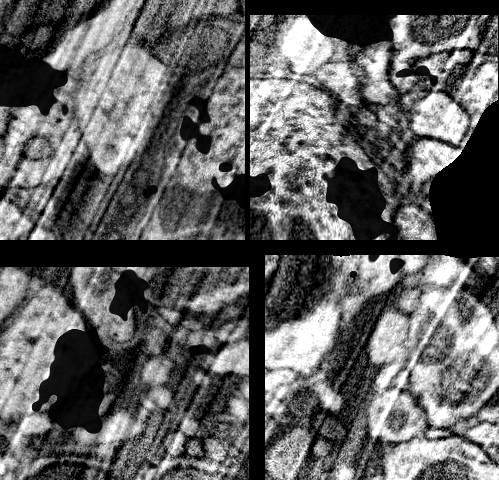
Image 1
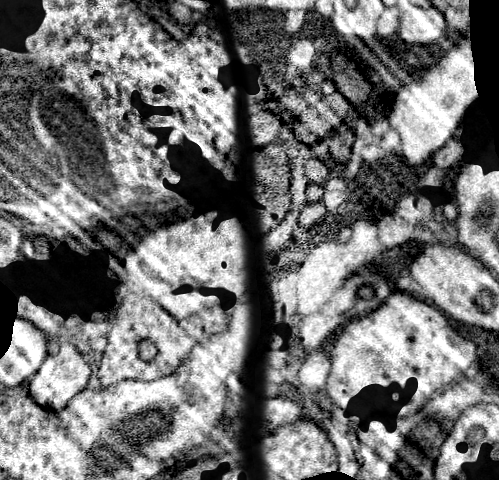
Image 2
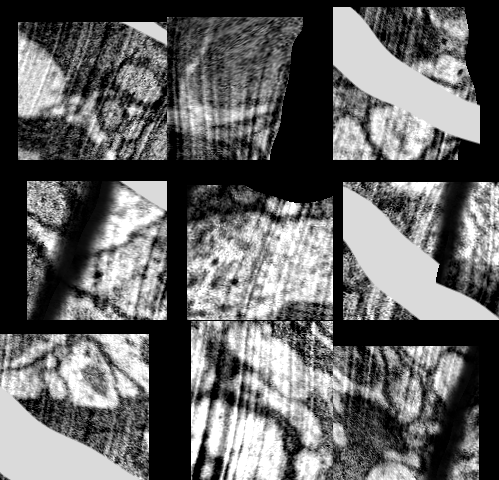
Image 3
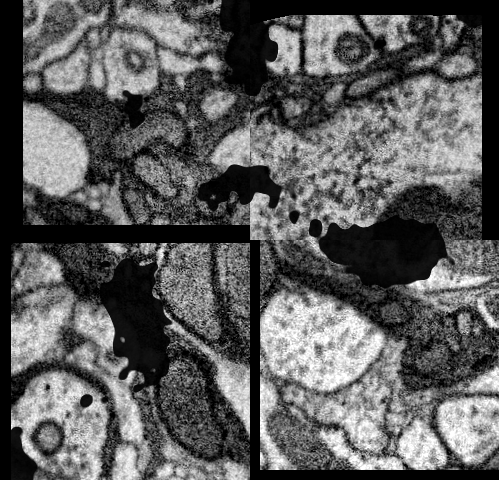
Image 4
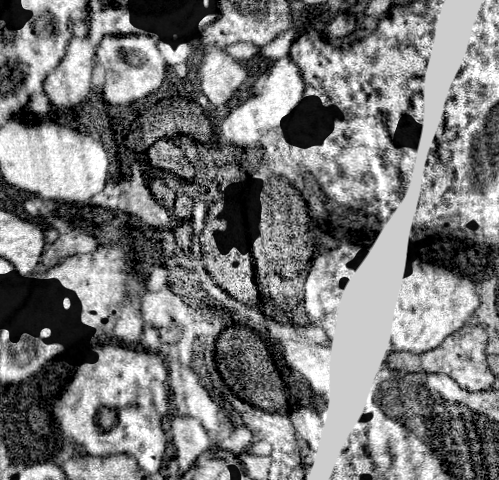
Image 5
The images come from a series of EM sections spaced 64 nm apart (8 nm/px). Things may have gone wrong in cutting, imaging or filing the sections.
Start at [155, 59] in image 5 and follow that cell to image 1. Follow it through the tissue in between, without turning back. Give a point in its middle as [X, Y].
[392, 415]

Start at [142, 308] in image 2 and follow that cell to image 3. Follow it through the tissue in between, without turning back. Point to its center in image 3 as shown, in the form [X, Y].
[128, 278]

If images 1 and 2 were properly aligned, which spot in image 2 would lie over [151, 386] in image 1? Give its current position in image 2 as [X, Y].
[370, 239]

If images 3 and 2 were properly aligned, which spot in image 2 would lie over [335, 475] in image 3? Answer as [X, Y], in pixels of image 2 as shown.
[301, 97]

